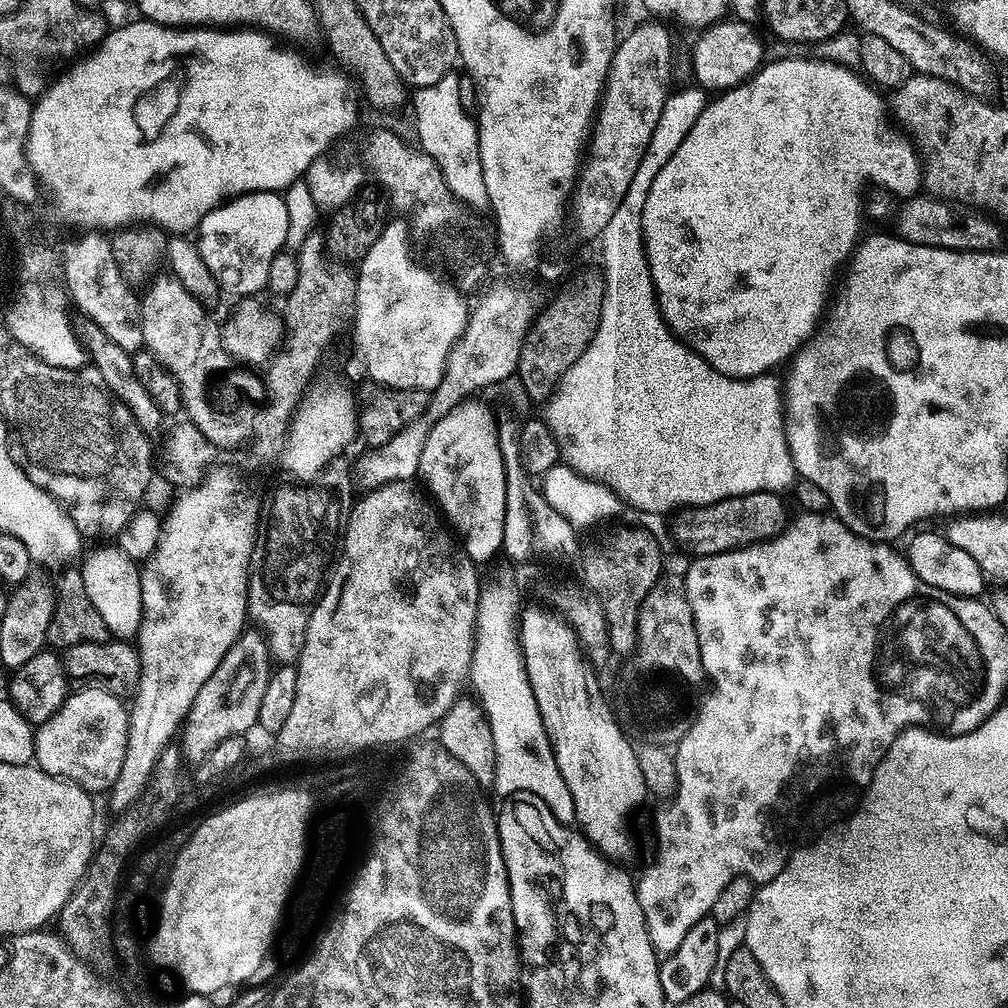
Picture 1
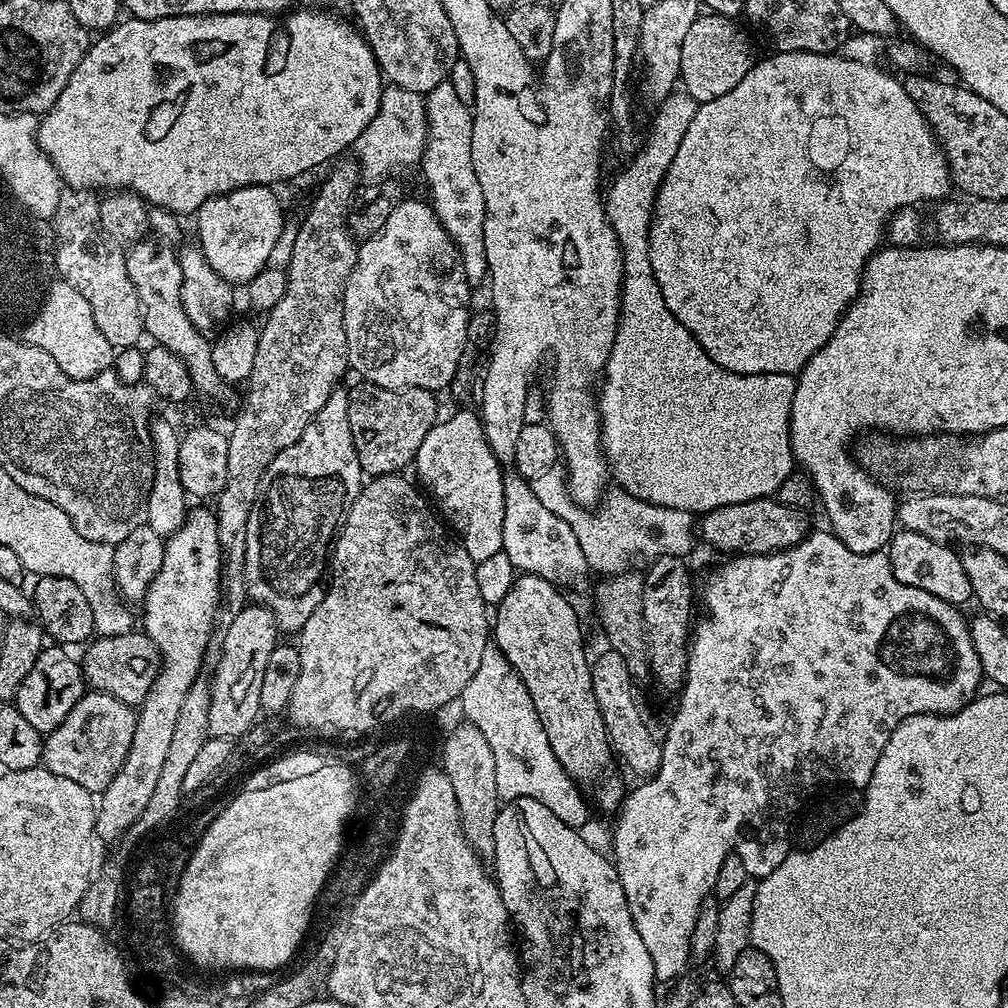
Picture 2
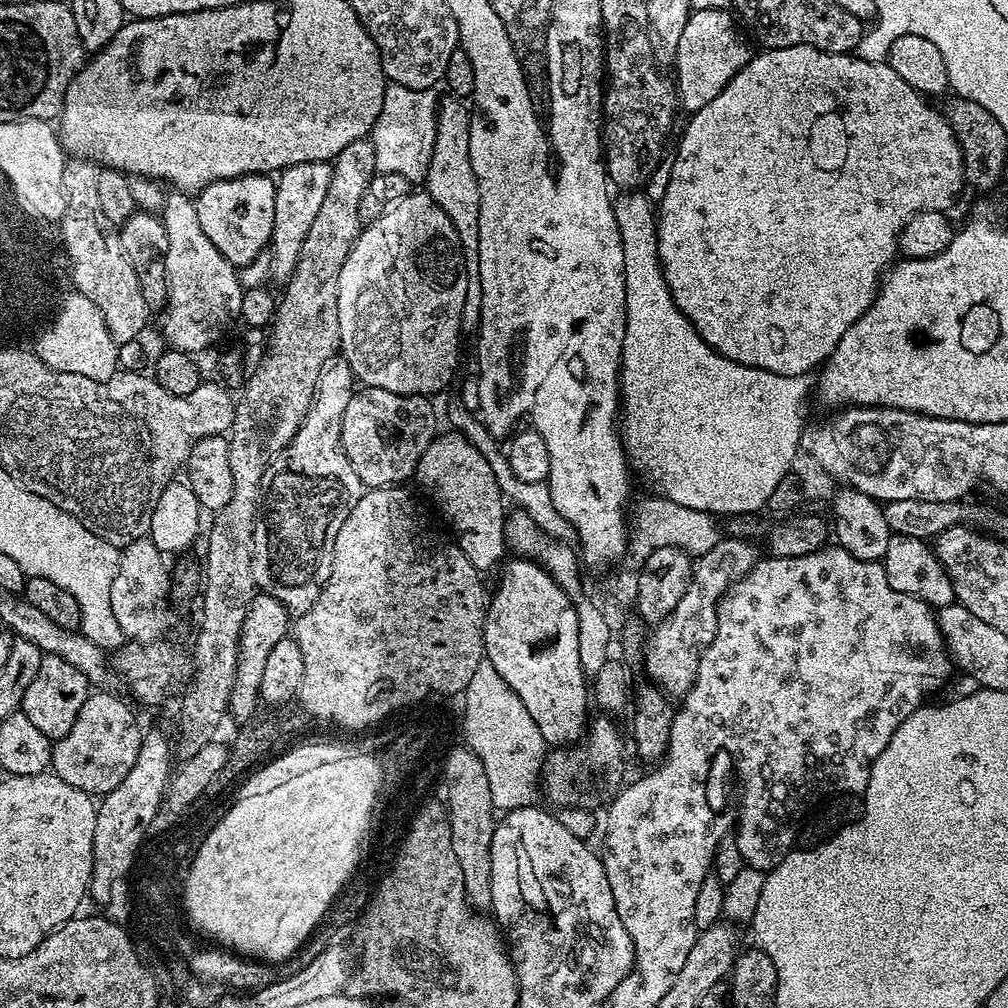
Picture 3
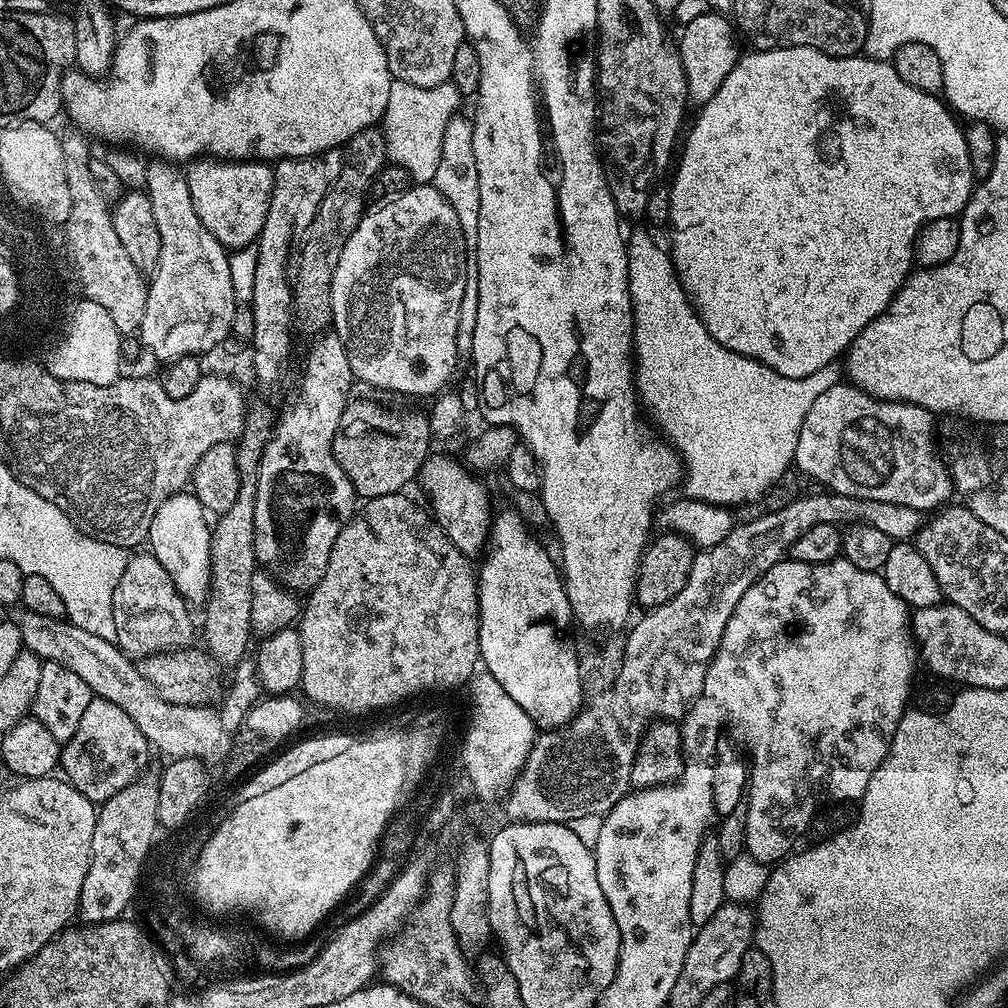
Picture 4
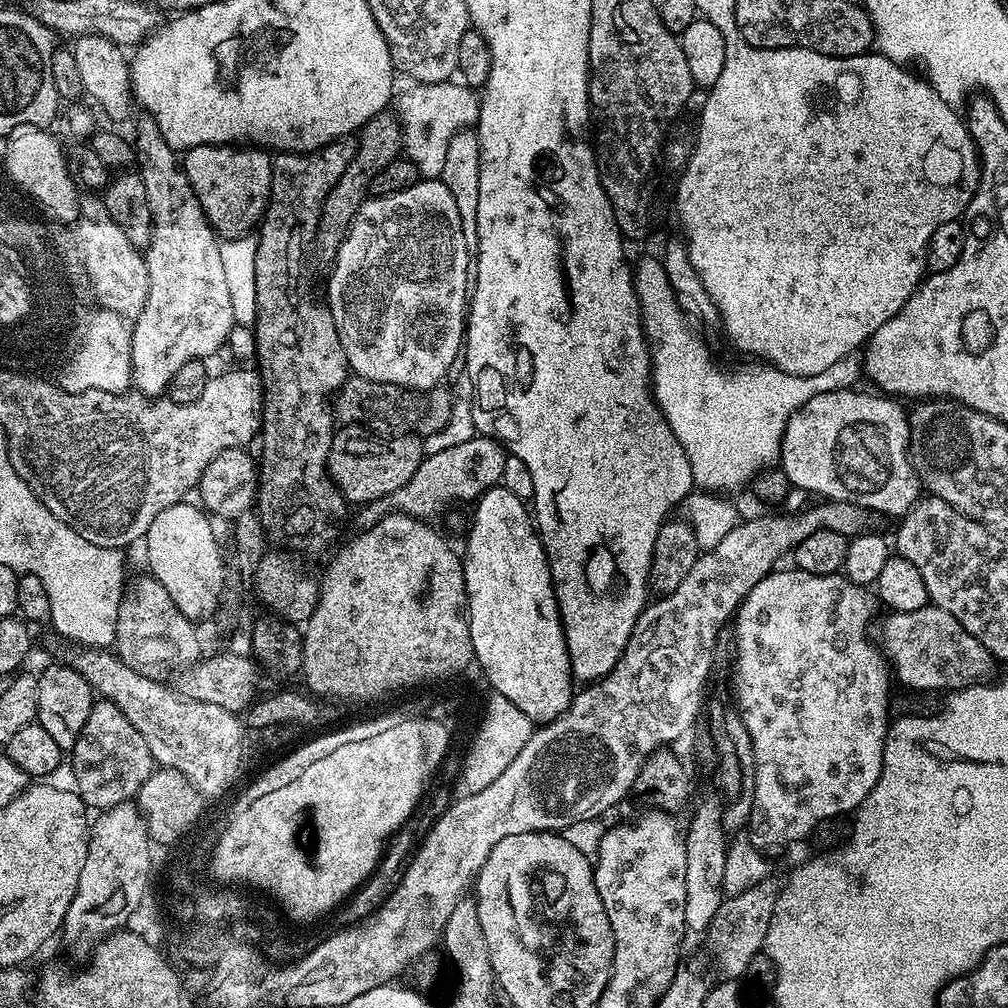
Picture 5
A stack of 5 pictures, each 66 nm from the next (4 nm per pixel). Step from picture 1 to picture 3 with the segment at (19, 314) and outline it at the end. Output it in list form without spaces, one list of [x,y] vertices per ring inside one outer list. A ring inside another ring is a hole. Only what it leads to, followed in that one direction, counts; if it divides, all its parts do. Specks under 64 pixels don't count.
[[[79,297],[68,300],[55,328],[48,335],[36,336],[34,342],[34,351],[40,360],[59,372],[82,374],[91,380],[105,380],[112,376],[110,368],[118,368],[116,339],[110,330],[106,330],[102,310],[98,310],[98,306],[94,306],[90,300]]]

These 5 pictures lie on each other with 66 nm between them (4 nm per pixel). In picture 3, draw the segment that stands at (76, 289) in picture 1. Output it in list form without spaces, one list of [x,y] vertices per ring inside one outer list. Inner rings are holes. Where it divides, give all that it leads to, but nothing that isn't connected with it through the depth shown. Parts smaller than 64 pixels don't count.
[[[72,158],[65,163],[62,170],[62,186],[70,201],[66,206],[70,214],[65,216],[64,237],[74,261],[77,283],[88,293],[90,302],[94,302],[94,306],[102,310],[106,330],[110,330],[117,345],[122,345],[131,340],[141,339],[140,331],[148,324],[150,309],[146,298],[142,298],[138,274],[134,274],[134,266],[130,266],[120,245],[117,225],[108,220],[106,214],[102,214],[102,176],[96,171],[97,165],[92,160]]]

